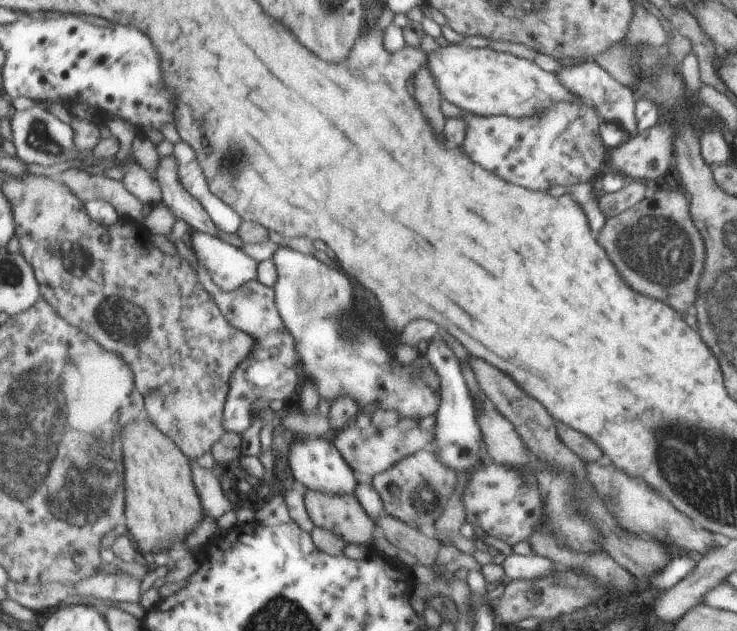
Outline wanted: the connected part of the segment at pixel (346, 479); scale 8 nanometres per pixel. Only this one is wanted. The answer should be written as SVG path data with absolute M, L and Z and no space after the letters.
M332 437L301 440L301 442L295 441L289 448L289 468L292 469L295 480L302 483L307 489L318 490L332 495L355 494L353 472L351 472L346 457L342 455L342 452L339 452Z

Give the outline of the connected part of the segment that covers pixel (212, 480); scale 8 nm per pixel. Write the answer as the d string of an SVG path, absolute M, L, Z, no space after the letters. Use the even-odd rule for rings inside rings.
M193 463L192 472L199 496L202 497L205 517L221 518L223 514L233 510L231 502L227 500L225 492L221 490L221 482L217 480L217 476L213 474L211 469L202 468L200 465Z

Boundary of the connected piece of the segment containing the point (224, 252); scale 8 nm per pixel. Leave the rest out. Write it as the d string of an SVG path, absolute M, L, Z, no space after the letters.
M193 230L191 232L192 250L194 251L198 264L205 266L213 278L213 282L223 288L225 292L233 292L241 288L243 284L257 280L257 268L259 263L249 258L243 249L225 242L221 237L211 236L205 232Z

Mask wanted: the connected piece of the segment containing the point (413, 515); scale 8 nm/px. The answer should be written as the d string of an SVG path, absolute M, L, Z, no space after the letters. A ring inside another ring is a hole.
M421 450L402 457L397 464L370 478L371 486L383 504L384 512L404 522L417 527L421 524L433 525L443 510L447 510L447 502L454 490L456 472L439 464L439 458L428 450Z

